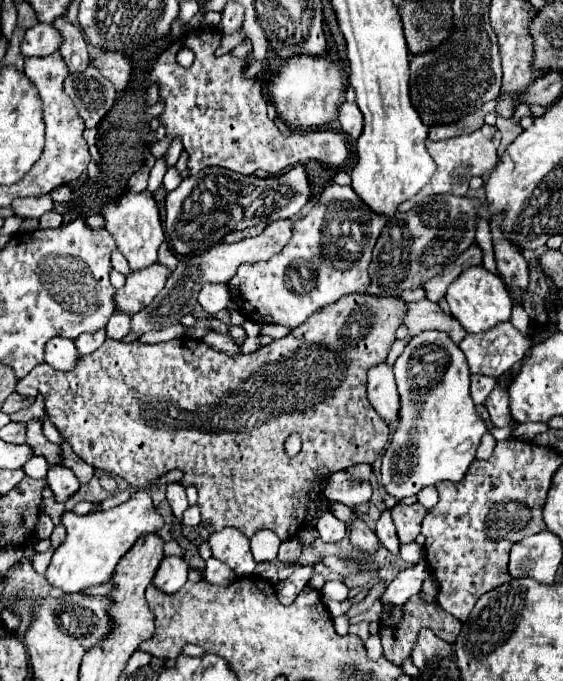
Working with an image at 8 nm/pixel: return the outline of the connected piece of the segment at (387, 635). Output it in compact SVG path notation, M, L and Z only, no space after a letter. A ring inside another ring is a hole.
M417 596L407 600L403 606L395 606L393 614L381 622L381 642L383 642L383 654L391 662L403 662L405 658L411 656L411 648L417 642L417 632L421 628L429 628L435 632L437 638L453 644L455 638L461 632L461 622L445 610L435 604L423 604Z

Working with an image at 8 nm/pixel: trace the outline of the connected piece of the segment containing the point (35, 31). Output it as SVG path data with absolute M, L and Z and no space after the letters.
M37 24L27 30L25 40L21 44L23 56L49 56L59 50L63 42L63 36L59 34L57 28L49 24Z

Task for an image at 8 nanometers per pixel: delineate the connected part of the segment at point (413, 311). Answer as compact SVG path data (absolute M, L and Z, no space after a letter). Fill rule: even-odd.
M419 300L419 302L411 302L407 304L405 310L405 318L403 324L409 328L409 334L405 338L405 342L409 342L413 336L417 336L423 330L443 330L451 336L451 340L461 342L461 338L467 334L461 324L457 324L457 320L453 320L453 316L445 314L439 304L429 302L429 300Z

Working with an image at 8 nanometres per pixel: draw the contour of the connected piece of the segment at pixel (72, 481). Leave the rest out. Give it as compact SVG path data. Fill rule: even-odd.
M61 466L61 468L49 468L49 472L47 472L47 484L53 490L55 502L67 502L79 490L77 478L65 466Z

